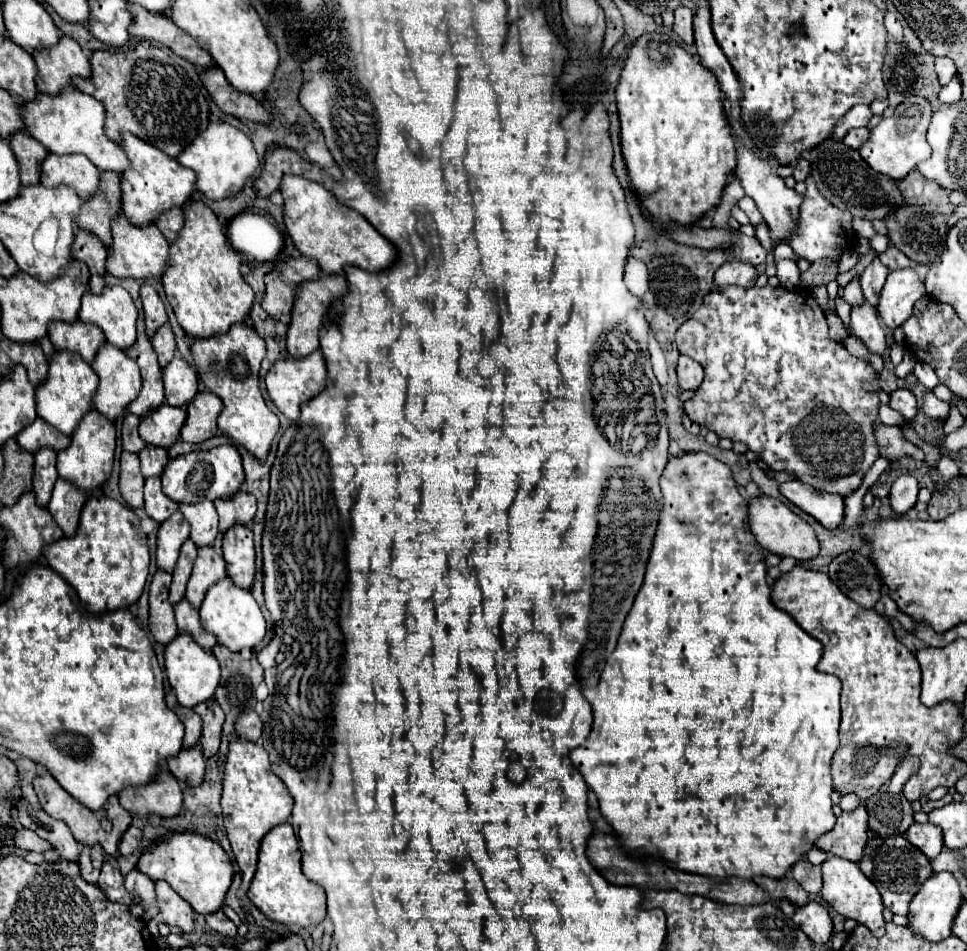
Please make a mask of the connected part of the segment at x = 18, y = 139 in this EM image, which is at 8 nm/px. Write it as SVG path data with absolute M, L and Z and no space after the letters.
M15 133L9 141L17 161L19 161L19 171L21 171L21 185L37 185L39 183L39 171L41 163L49 155L49 151L31 135L27 133Z

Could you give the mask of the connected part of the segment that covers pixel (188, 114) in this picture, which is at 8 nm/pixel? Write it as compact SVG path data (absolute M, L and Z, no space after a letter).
M139 43L133 51L123 51L123 53L95 51L91 57L91 69L93 69L93 75L89 79L75 77L73 85L79 91L83 91L103 103L103 107L107 111L105 135L115 143L121 143L123 133L133 133L139 139L147 141L149 145L161 149L169 157L177 159L177 155L187 145L191 145L191 141L197 137L197 133L205 131L209 125L209 103L203 95L203 89L201 89L203 85L199 81L197 69L189 61L173 57L167 47Z

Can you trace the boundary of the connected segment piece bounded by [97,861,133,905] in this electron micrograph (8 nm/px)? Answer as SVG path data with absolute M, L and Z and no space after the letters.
M109 861L103 863L101 877L99 877L97 885L99 885L99 889L105 893L105 897L109 901L123 903L123 905L131 905L133 903L131 895L123 887L123 875L119 873L119 869L113 863L109 863Z

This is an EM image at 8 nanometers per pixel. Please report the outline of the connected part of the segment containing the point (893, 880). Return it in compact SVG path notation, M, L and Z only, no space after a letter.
M873 835L865 847L863 859L857 865L869 877L869 881L879 889L883 905L891 909L895 915L909 913L907 909L913 895L917 893L917 889L921 889L921 885L933 873L929 859L915 845L911 845L903 835L891 835L891 837Z

